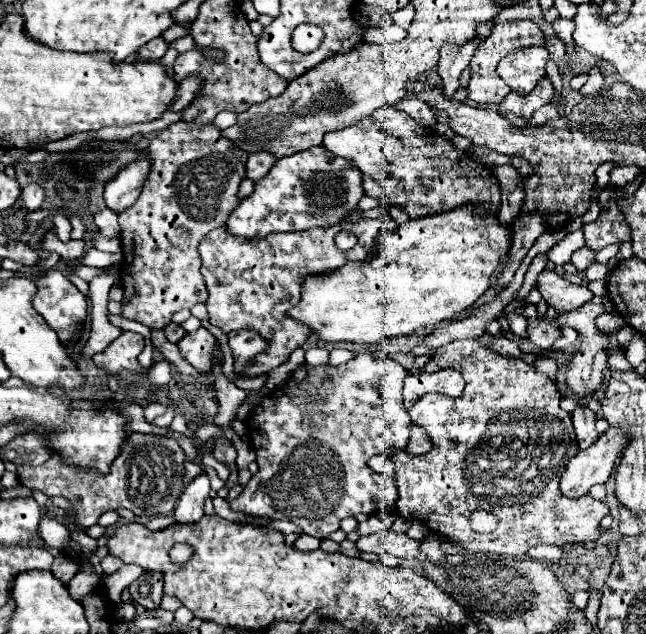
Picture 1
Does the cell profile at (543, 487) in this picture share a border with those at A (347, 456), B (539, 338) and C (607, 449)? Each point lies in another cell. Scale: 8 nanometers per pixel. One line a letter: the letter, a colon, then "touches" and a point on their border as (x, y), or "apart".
A: touches (409, 417)
B: apart
C: touches (560, 479)

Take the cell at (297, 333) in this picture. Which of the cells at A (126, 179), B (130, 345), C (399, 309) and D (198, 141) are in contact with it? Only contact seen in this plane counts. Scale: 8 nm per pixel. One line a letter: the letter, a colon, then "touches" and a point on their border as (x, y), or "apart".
A: apart
B: apart
C: touches (327, 274)
D: touches (200, 260)

